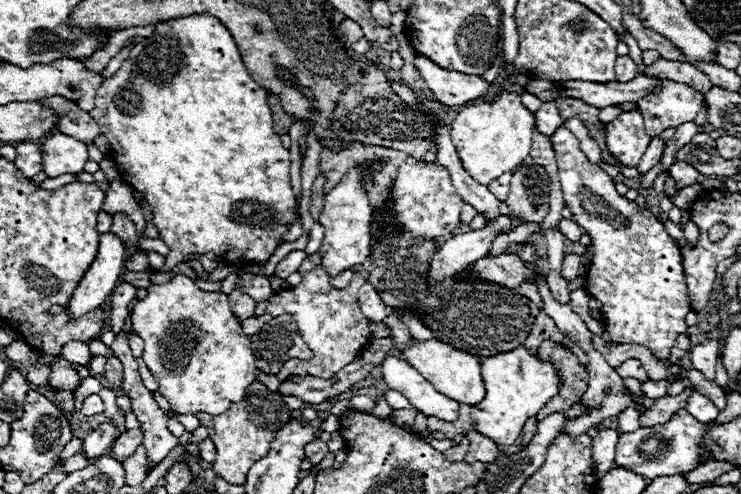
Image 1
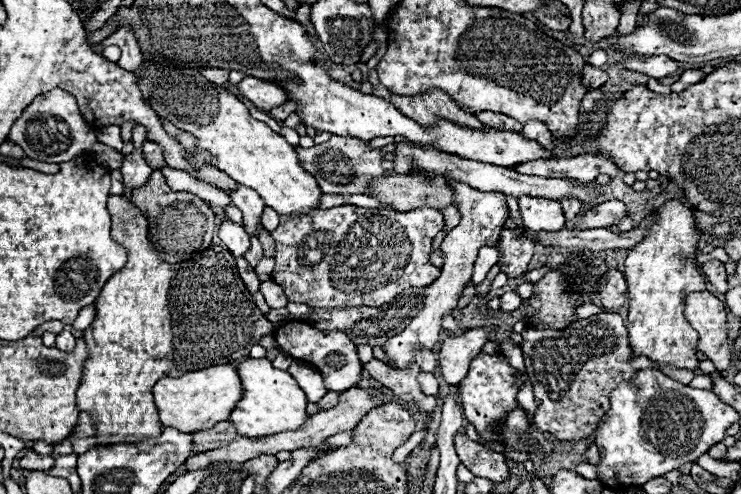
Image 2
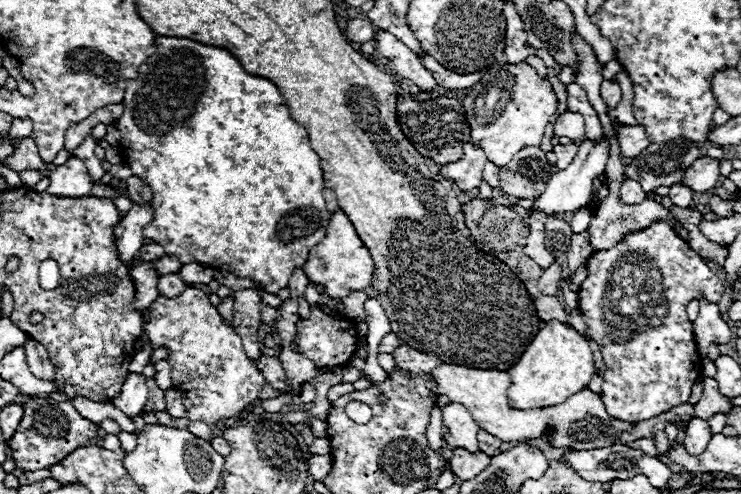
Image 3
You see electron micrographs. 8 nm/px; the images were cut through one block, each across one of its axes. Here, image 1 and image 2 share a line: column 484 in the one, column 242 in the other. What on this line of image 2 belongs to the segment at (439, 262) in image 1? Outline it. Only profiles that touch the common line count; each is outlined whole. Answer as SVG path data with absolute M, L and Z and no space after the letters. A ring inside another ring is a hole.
M222 220L218 236L224 242L226 250L230 250L234 256L244 256L244 252L250 248L250 236L246 234L244 226L232 220Z

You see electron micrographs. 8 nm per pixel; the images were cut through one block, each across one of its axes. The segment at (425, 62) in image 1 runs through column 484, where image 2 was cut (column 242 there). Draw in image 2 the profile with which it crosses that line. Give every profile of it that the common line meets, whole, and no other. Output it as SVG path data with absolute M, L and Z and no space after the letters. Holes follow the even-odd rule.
M246 76L238 84L238 88L240 88L242 96L246 96L256 108L260 108L264 112L268 112L276 106L282 106L290 100L288 92L282 86L278 86L276 82L254 78L254 76Z

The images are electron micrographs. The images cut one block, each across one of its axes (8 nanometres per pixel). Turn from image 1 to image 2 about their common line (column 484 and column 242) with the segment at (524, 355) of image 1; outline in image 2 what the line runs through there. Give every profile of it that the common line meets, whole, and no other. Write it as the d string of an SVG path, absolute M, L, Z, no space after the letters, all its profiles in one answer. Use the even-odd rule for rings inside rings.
M244 358L236 362L236 370L242 380L244 396L230 412L230 422L240 436L260 438L278 434L280 430L296 430L296 426L302 426L308 420L306 394L288 372L274 368L266 358Z

